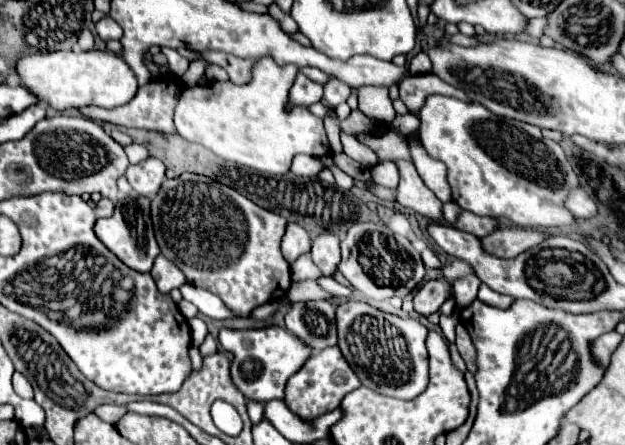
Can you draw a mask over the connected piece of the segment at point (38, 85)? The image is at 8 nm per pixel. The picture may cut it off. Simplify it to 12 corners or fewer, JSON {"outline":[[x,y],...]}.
{"outline":[[111,51],[27,55],[17,73],[53,109],[129,103],[137,77]]}

